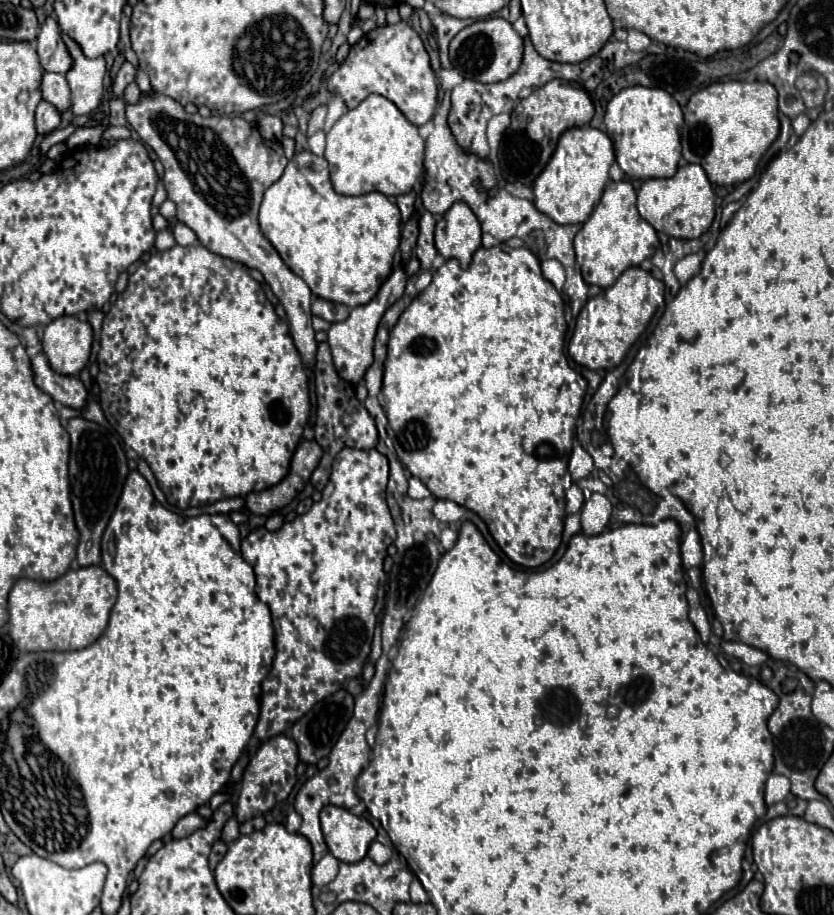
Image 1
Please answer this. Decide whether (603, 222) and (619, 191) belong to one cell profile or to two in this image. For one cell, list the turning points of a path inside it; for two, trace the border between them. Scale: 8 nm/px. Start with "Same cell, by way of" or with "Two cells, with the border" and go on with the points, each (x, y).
Same cell, by way of (613, 208)

